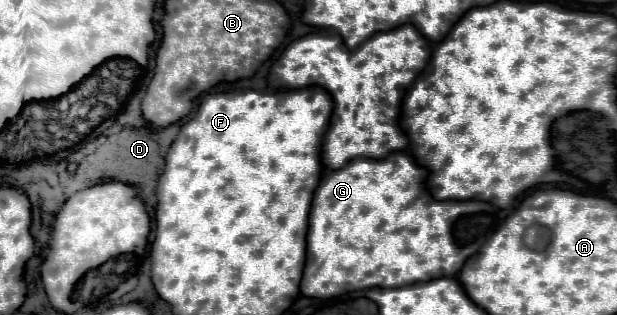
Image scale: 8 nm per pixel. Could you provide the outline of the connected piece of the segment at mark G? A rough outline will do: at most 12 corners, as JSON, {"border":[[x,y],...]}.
{"border":[[410,152],[330,170],[302,294],[456,276],[500,226]]}

